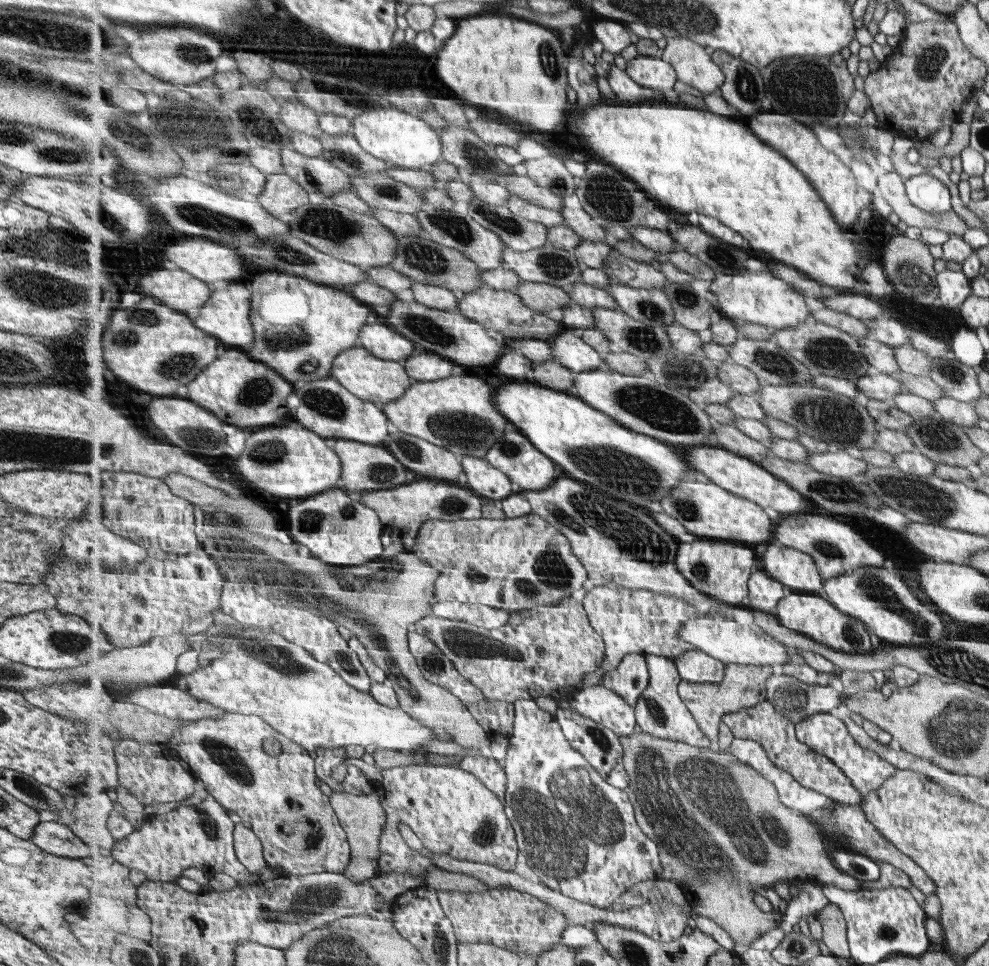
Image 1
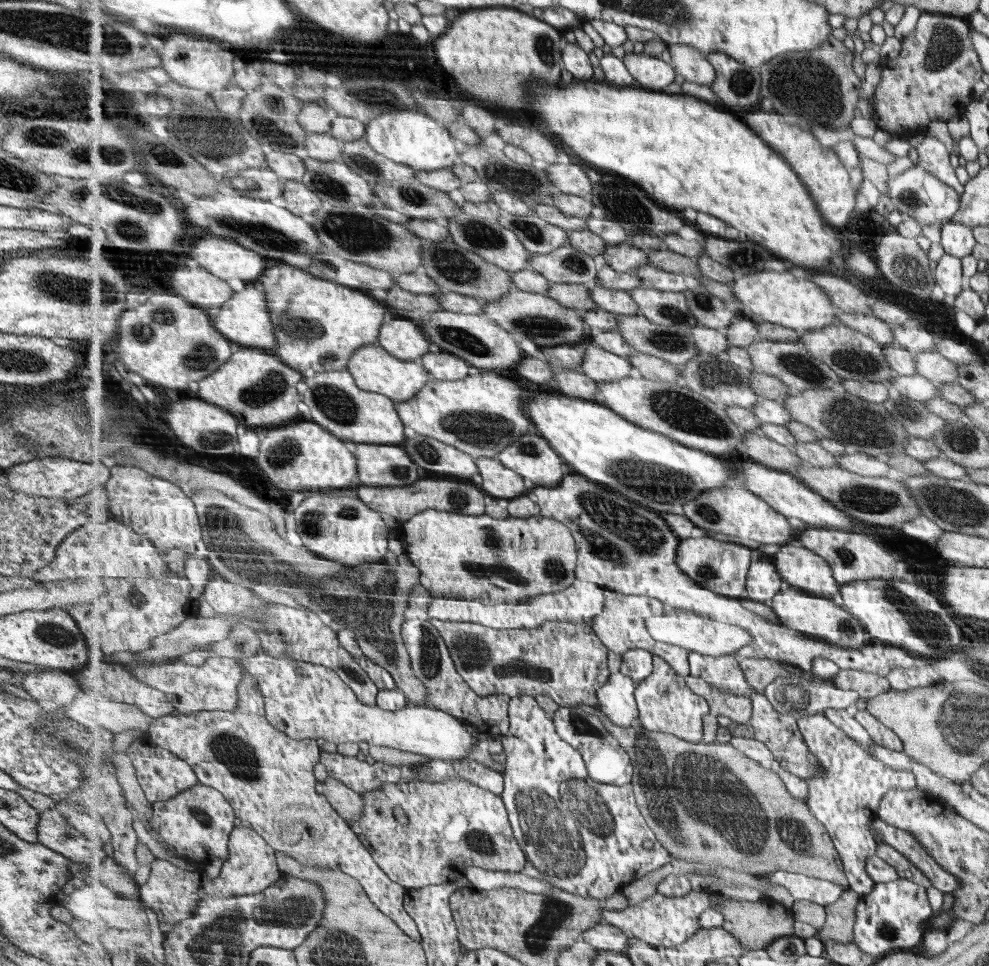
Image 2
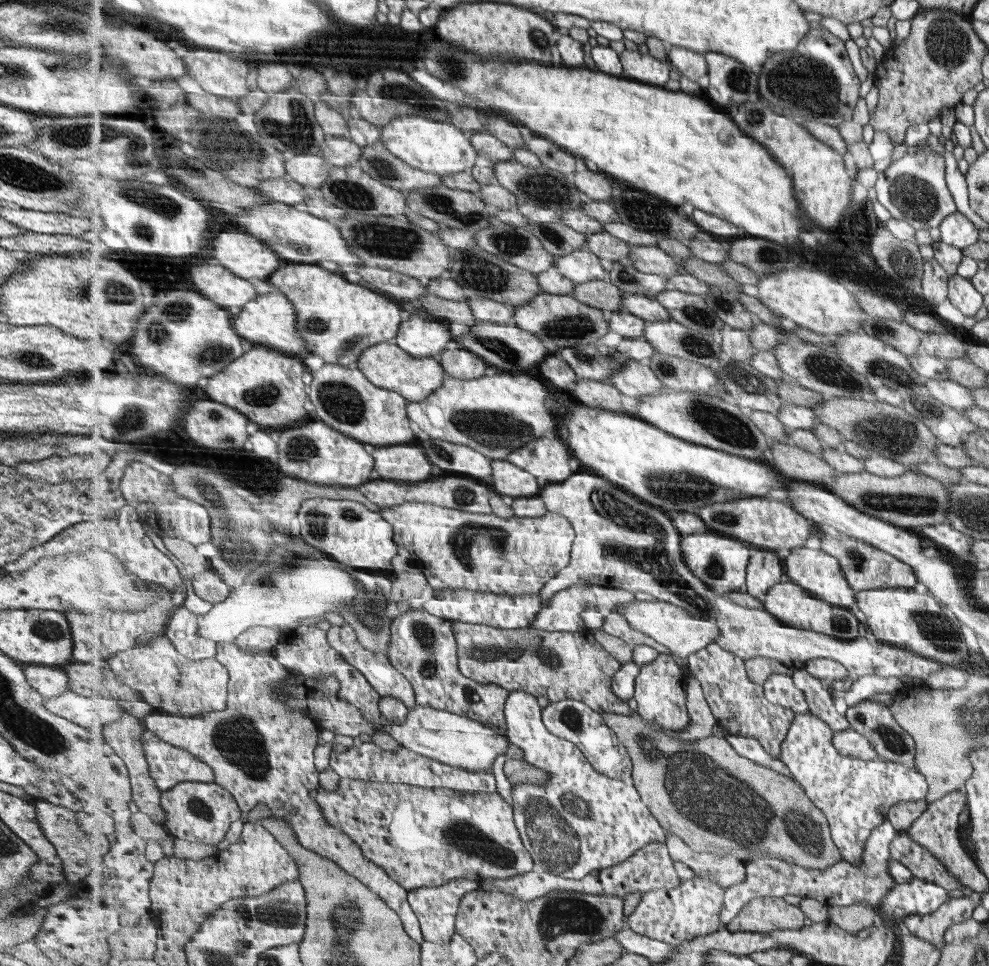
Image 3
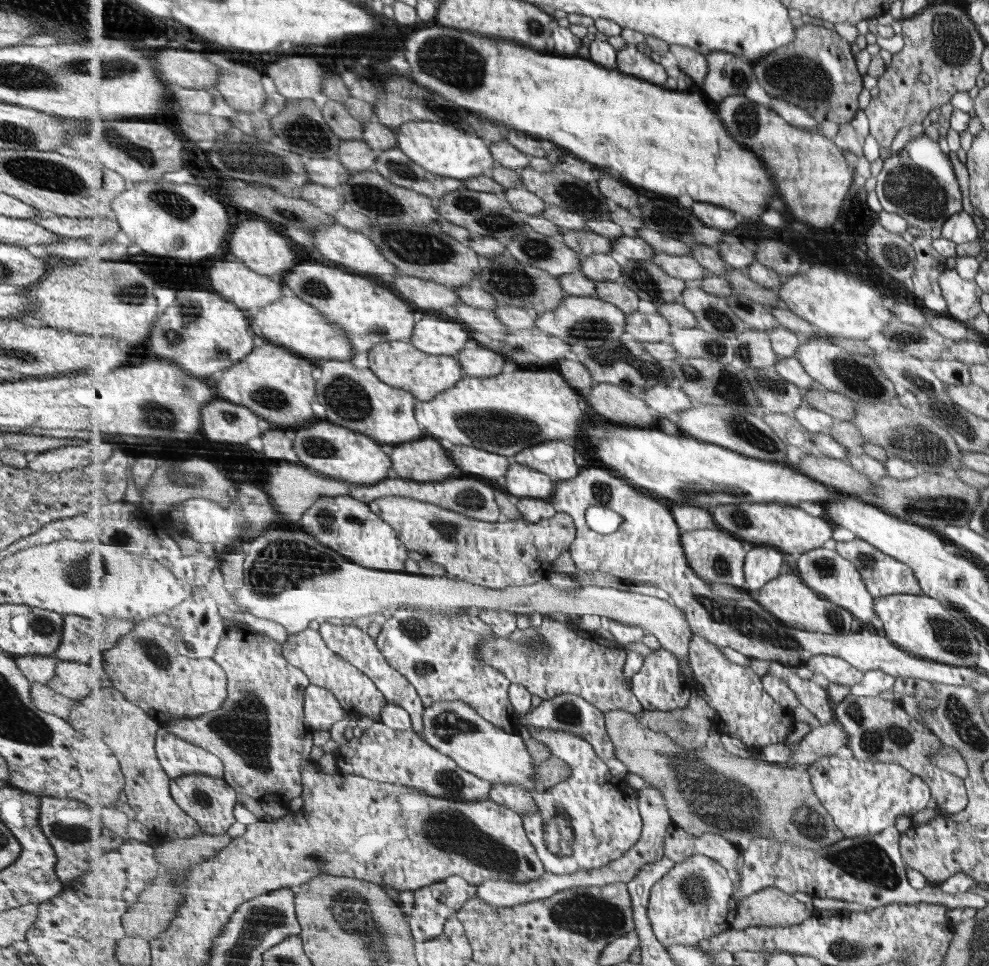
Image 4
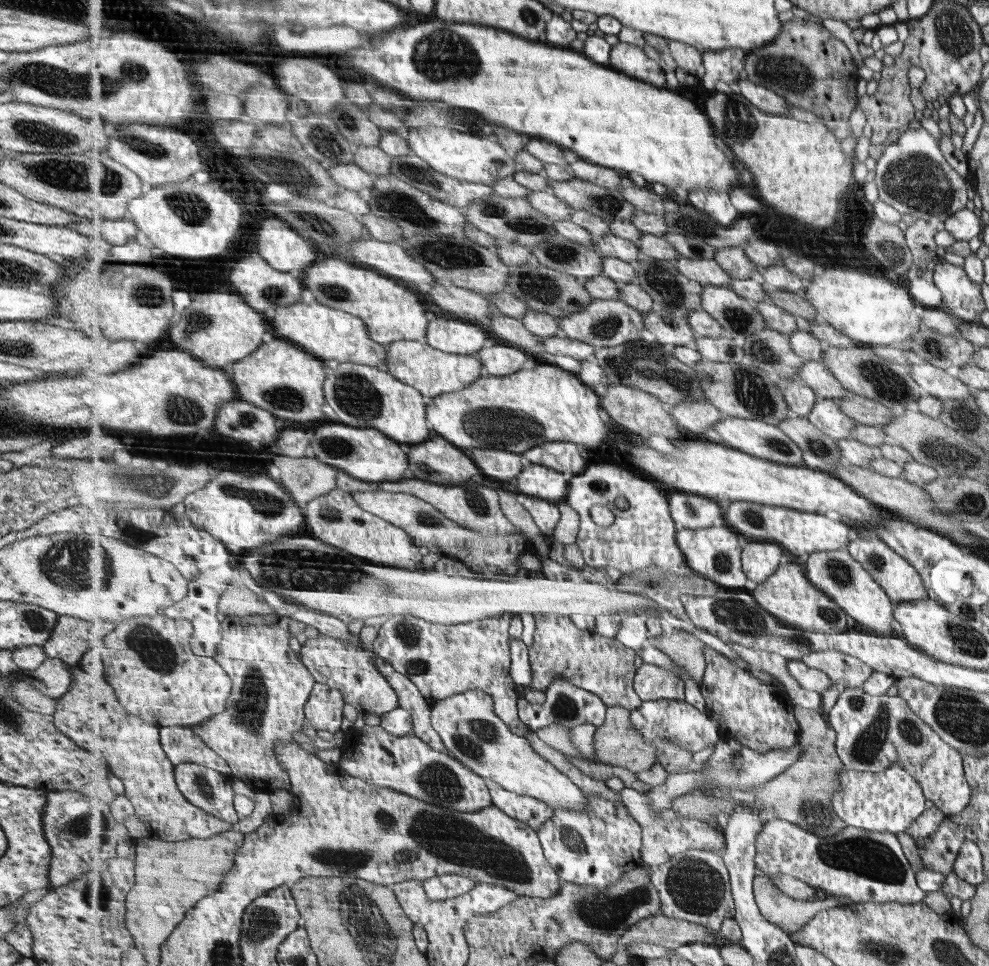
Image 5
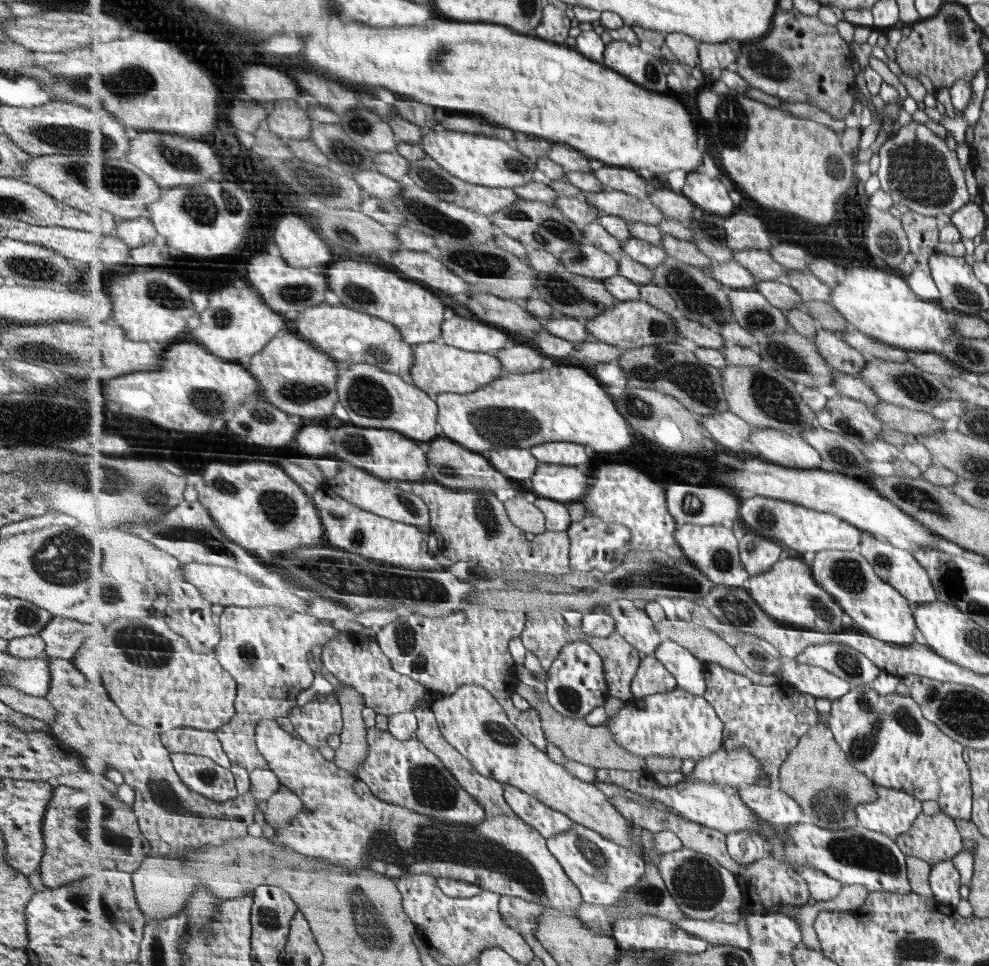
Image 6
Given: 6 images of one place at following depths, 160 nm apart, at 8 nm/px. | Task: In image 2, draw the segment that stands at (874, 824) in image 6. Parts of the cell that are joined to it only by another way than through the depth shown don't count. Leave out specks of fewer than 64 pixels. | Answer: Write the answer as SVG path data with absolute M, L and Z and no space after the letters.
M822 713L798 718L798 728L809 750L824 768L822 773L817 773L808 780L809 800L806 804L834 839L851 888L862 896L867 895L876 885L866 864L869 857L877 856L879 845L874 837L872 824L878 819L883 797L891 791L919 788L918 776L914 772L901 771L881 762Z

